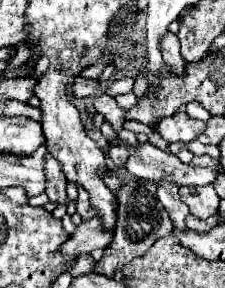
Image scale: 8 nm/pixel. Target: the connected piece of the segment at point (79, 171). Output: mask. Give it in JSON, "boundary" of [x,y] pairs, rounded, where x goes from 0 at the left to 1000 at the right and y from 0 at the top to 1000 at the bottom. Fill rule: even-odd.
{"boundary":[[[218,236],[182,278],[173,299],[156,306],[156,333],[182,347],[182,382],[191,382],[191,465],[209,479],[209,514],[262,514],[244,528],[280,604],[298,611],[307,632],[333,632],[351,646],[369,646],[396,674],[404,674],[404,708],[431,736],[431,750],[458,771],[458,799],[467,806],[502,806],[520,785],[520,667],[484,660],[484,646],[467,646],[467,604],[484,597],[484,563],[467,528],[431,507],[422,486],[404,486],[378,458],[378,438],[351,410],[351,382],[307,354],[298,340],[298,292],[316,292],[342,264],[307,264],[289,257],[289,243],[271,236]]]}

